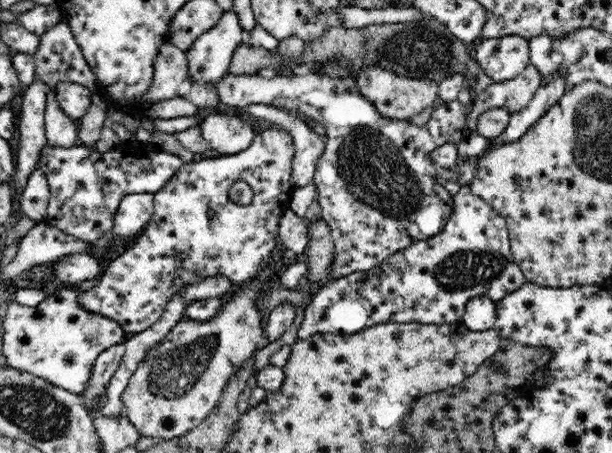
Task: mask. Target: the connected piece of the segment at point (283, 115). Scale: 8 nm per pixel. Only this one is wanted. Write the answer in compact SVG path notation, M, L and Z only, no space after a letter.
M252 103L245 108L246 116L259 117L288 130L296 147L290 184L295 190L311 185L317 163L326 147L326 137L317 135L312 129L313 125L307 125L304 118L293 111L284 111L274 105L264 105L264 103Z

